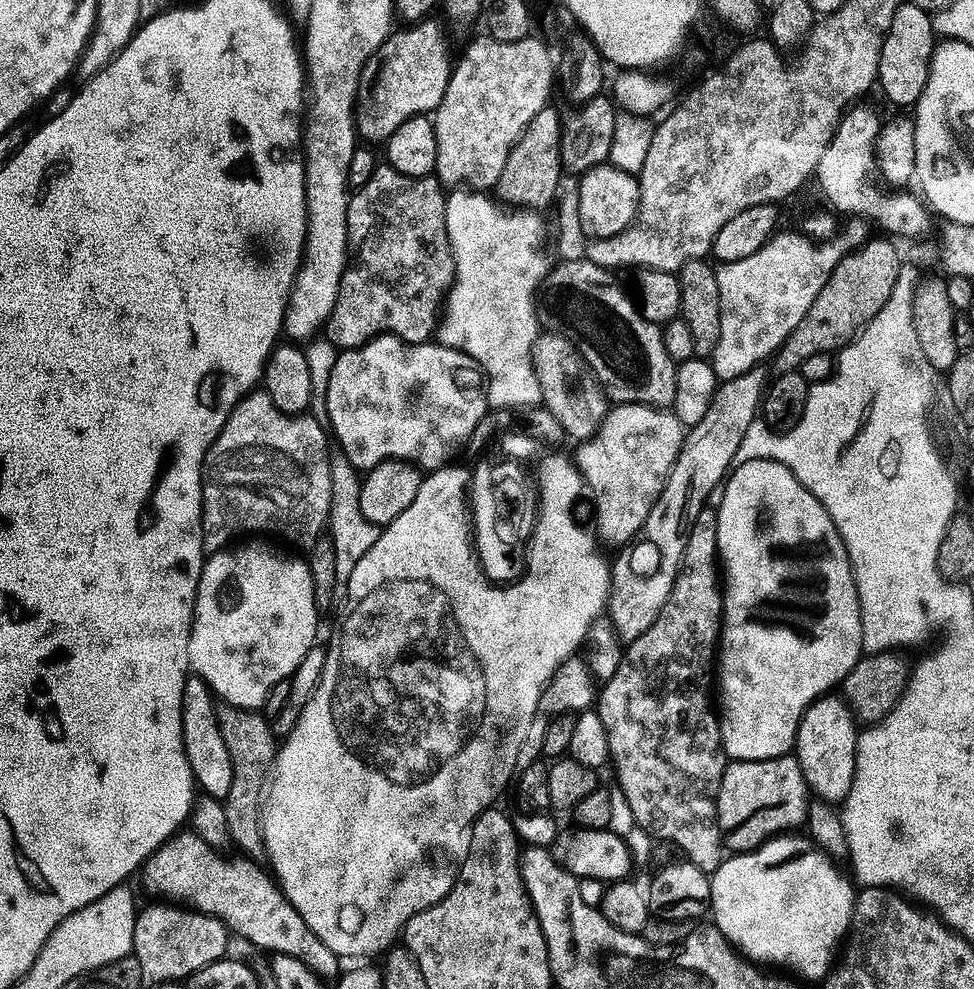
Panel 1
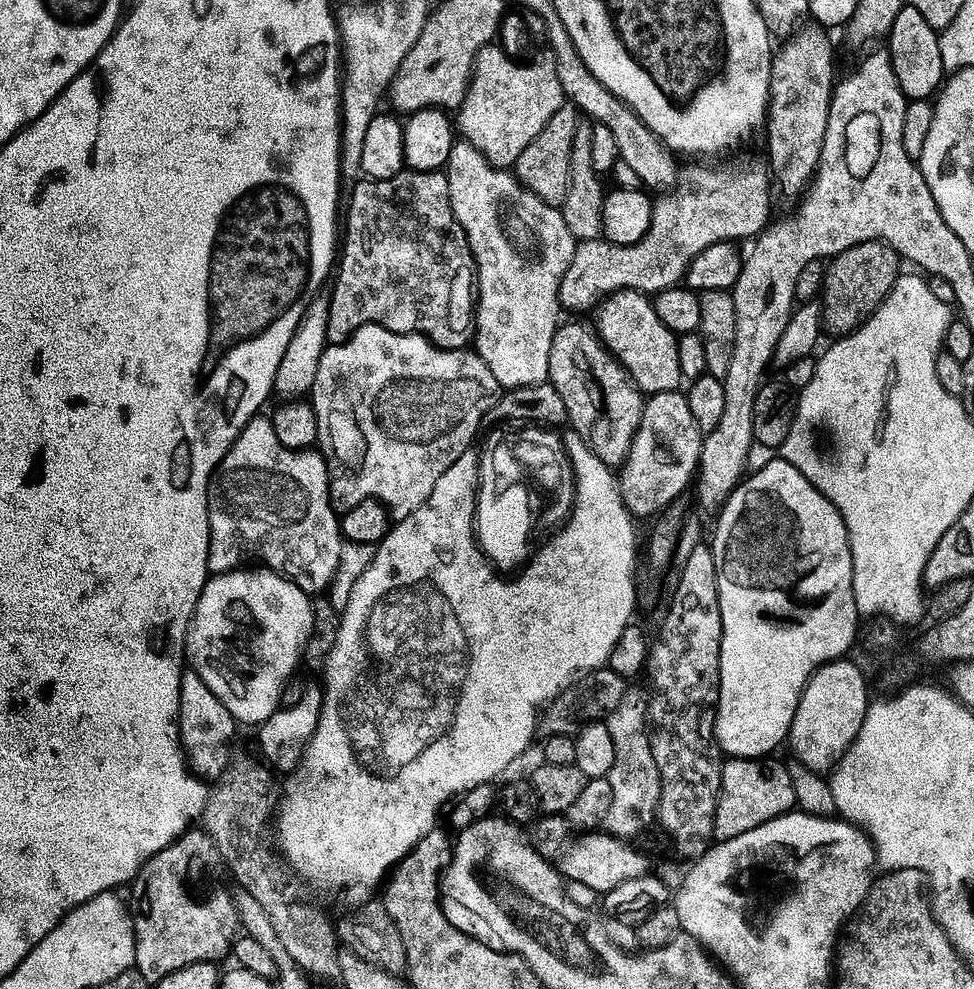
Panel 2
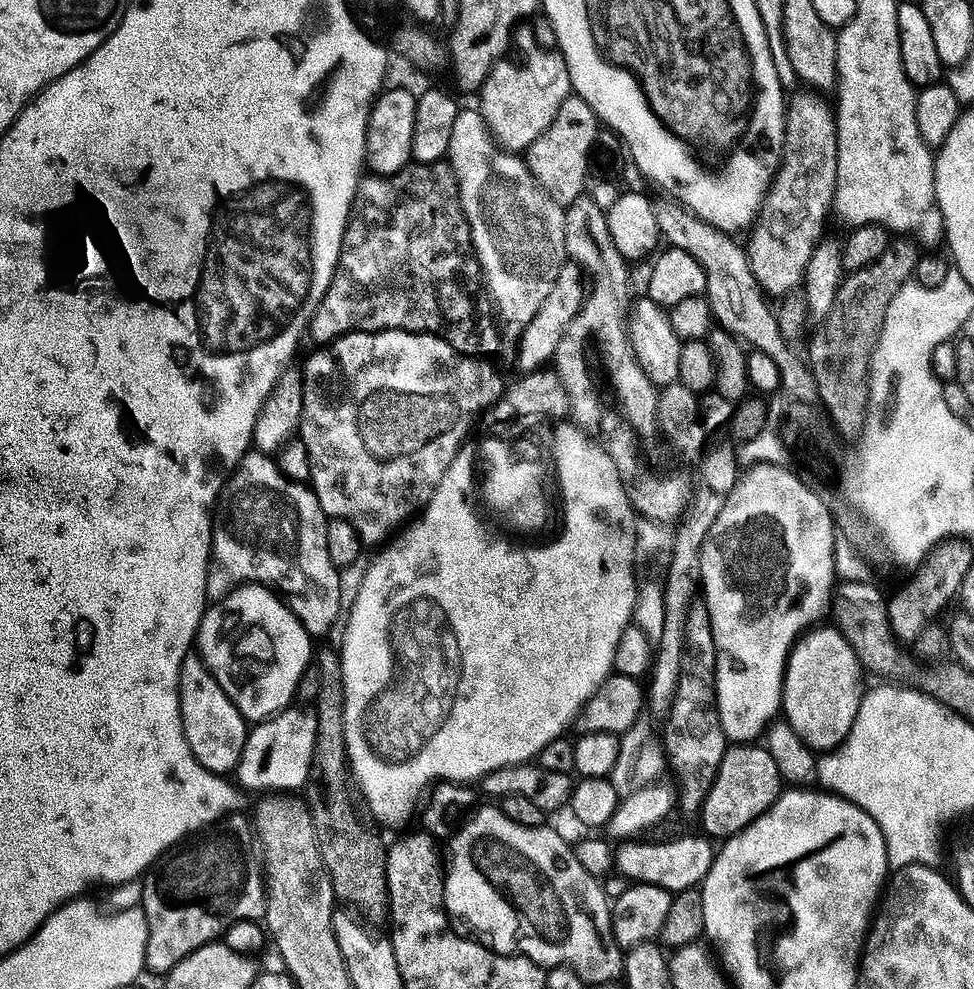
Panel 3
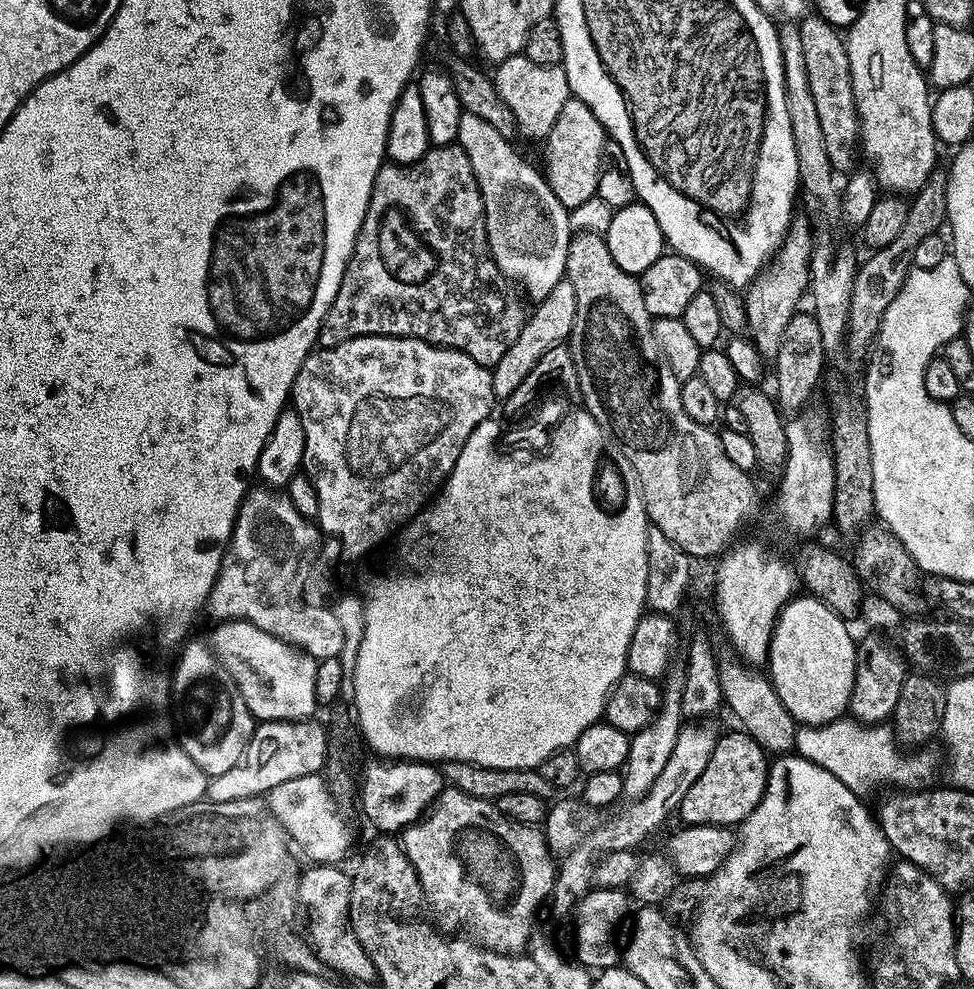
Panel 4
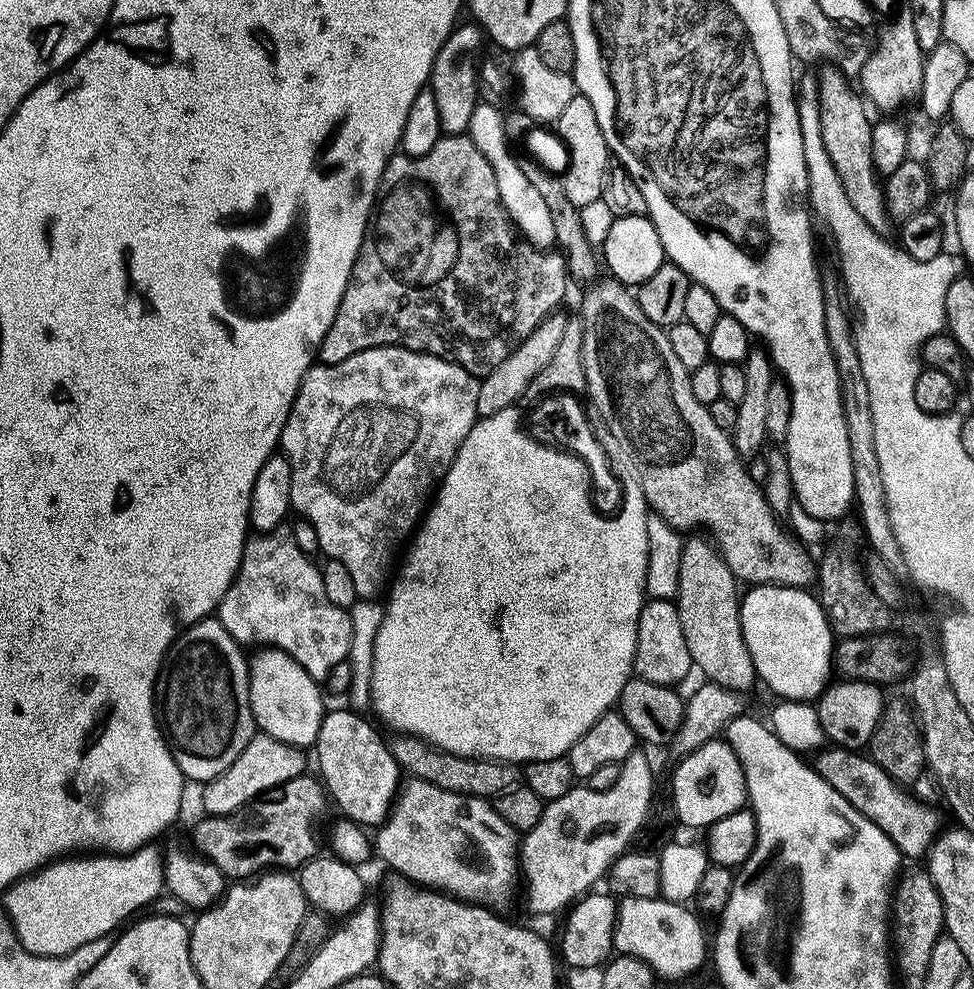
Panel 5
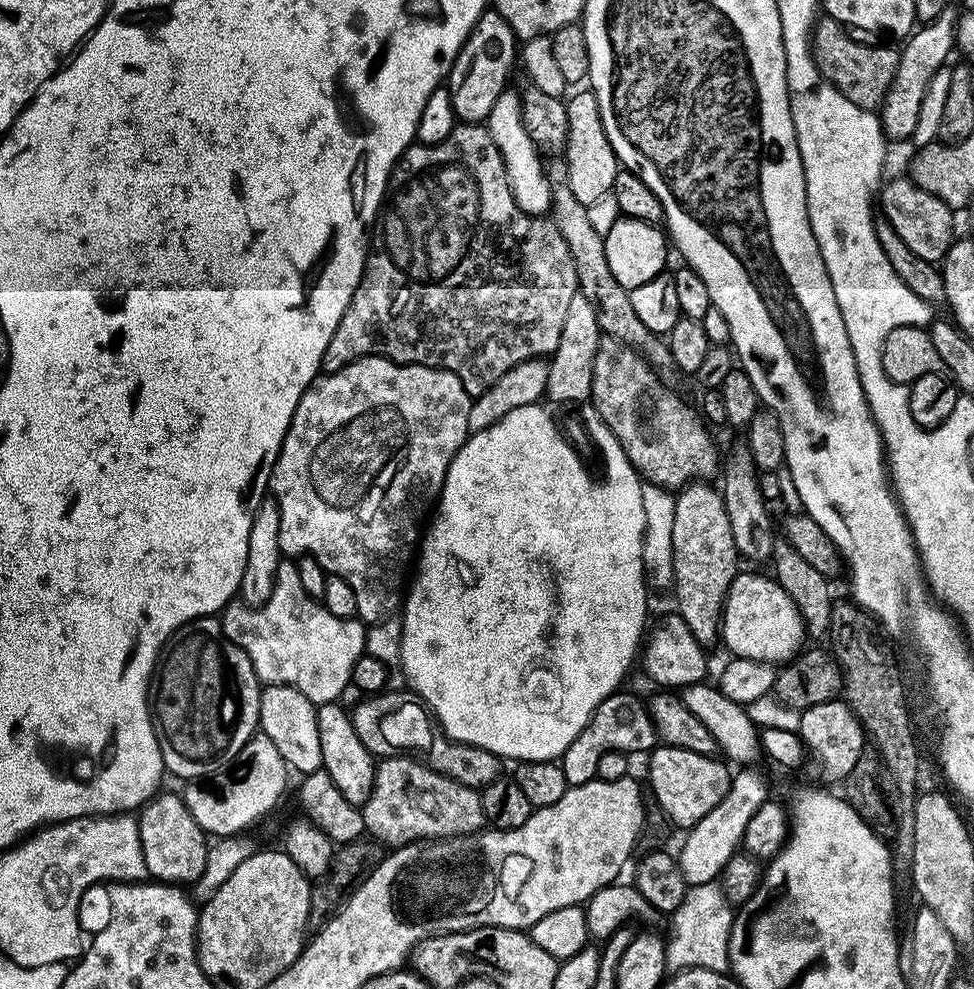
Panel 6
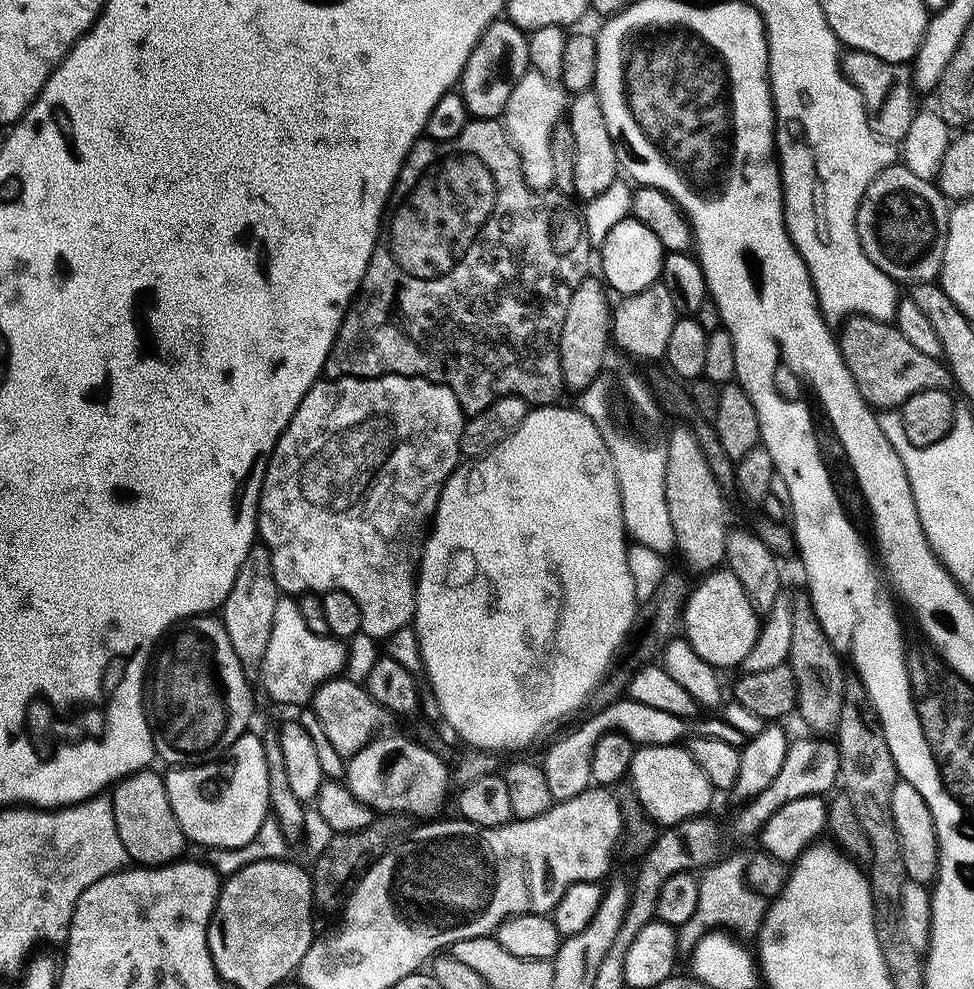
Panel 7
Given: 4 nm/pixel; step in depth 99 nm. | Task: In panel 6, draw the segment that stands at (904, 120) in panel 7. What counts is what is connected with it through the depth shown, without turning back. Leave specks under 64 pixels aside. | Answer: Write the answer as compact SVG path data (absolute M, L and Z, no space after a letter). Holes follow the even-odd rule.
M821 19L814 36L816 64L825 80L843 96L850 98L854 106L864 112L875 113L883 105L892 83L896 81L900 69L900 52L892 48L875 48L872 44L859 44L847 35L851 36L836 20Z

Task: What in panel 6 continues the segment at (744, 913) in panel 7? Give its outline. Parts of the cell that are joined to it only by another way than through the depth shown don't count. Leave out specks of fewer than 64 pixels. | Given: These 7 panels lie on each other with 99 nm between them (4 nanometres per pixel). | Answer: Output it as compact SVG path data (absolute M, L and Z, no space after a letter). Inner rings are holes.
M719 883L697 884L689 887L681 908L675 912L672 940L668 945L668 967L677 973L693 968L705 968L711 972L727 973L730 968L728 947L732 941L732 927L736 925L737 913L726 898Z

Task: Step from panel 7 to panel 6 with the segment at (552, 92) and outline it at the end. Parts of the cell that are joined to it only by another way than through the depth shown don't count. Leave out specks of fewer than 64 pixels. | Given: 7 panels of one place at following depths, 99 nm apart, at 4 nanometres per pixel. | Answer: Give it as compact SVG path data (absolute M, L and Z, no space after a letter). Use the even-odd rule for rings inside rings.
M509 90L502 98L498 98L498 102L486 122L486 127L494 138L498 150L504 156L508 181L518 206L529 216L540 218L551 213L552 187L548 182L548 173L542 153L536 147L536 141L533 140L529 125L525 121L521 97L516 97L514 92Z

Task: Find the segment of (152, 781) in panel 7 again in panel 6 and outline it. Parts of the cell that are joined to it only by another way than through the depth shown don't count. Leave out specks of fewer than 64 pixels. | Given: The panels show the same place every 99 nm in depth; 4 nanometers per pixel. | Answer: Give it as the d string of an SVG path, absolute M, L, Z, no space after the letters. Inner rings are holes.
M157 795L138 812L142 854L146 858L148 875L153 881L177 886L195 885L207 868L210 840L194 822L187 806L179 795Z

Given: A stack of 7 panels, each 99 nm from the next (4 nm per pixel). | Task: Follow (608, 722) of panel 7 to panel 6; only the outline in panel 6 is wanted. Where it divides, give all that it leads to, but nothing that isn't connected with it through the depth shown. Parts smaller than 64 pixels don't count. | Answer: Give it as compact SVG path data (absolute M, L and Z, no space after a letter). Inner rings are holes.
M621 690L615 696L611 696L592 715L592 721L578 734L578 738L564 751L562 767L564 777L569 788L586 786L590 781L598 777L598 762L606 758L611 752L632 752L651 753L657 747L658 737L656 735L656 723L652 720L651 711L636 696L631 696L627 690Z

